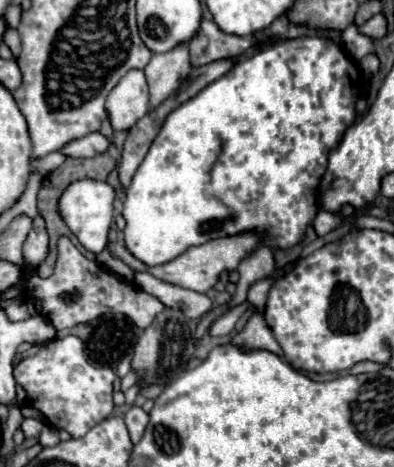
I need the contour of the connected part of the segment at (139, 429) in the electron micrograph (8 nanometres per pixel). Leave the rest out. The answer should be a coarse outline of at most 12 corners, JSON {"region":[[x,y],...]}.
{"region":[[132,406],[124,420],[132,442],[140,442],[150,420],[142,408]]}

